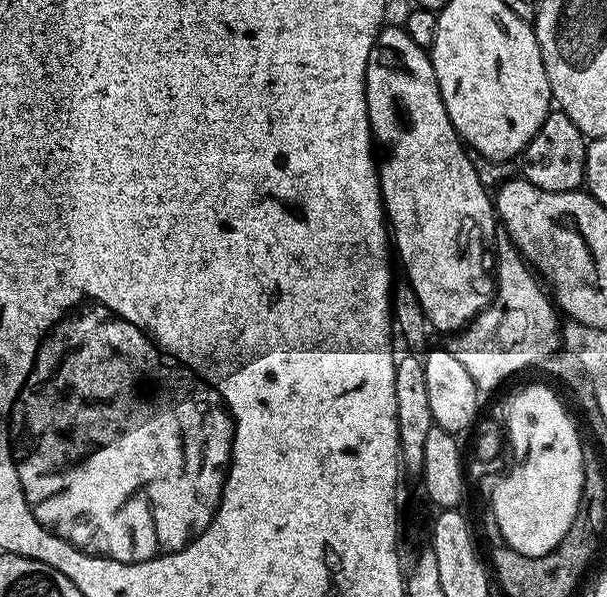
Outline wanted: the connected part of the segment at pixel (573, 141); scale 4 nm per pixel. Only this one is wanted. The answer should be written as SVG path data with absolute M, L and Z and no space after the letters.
M551 110L544 125L540 125L536 137L532 137L532 141L528 141L528 145L522 150L521 178L527 179L540 189L550 190L553 194L579 190L586 181L587 142L587 136L580 129L576 129L576 125L572 125L572 121L563 111Z

